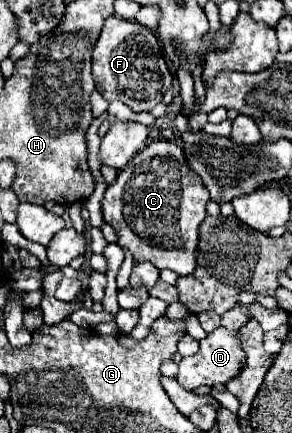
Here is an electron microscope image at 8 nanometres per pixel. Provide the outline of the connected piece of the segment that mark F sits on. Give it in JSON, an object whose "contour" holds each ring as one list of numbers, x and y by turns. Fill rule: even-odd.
{"contour":[[121,17,105,19,99,41,95,45,93,77,97,91,103,95,103,99,107,101,119,99,135,113,151,111,157,103,161,103,165,91,173,83,173,75,163,55,159,55,157,37,147,27,135,21,125,21],[143,49,147,51,145,55]]}

